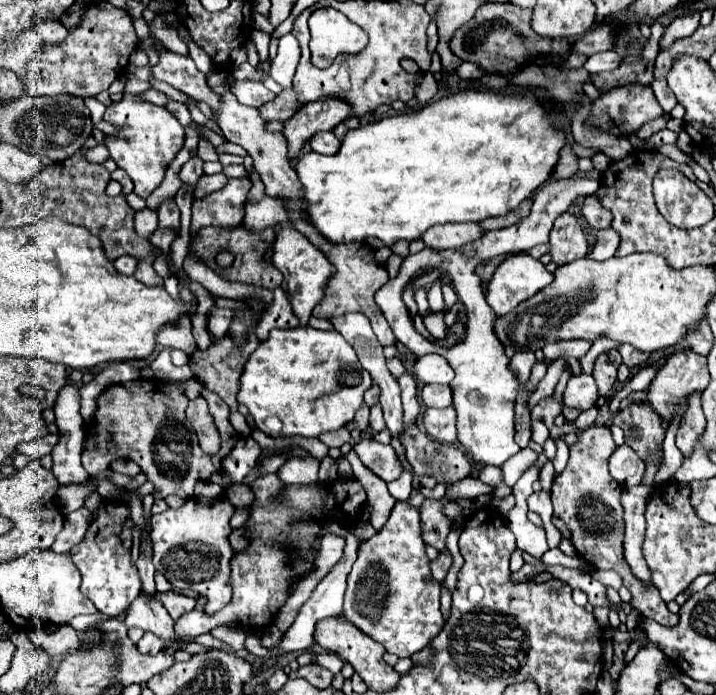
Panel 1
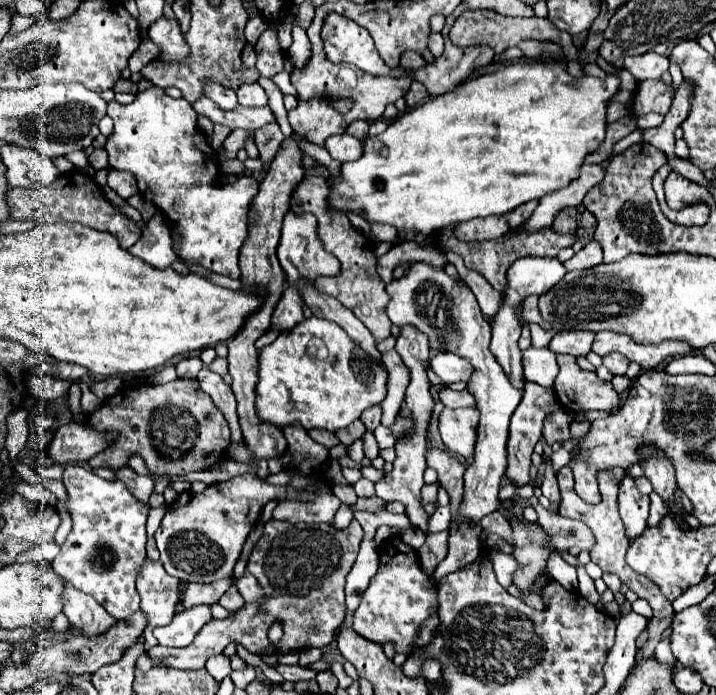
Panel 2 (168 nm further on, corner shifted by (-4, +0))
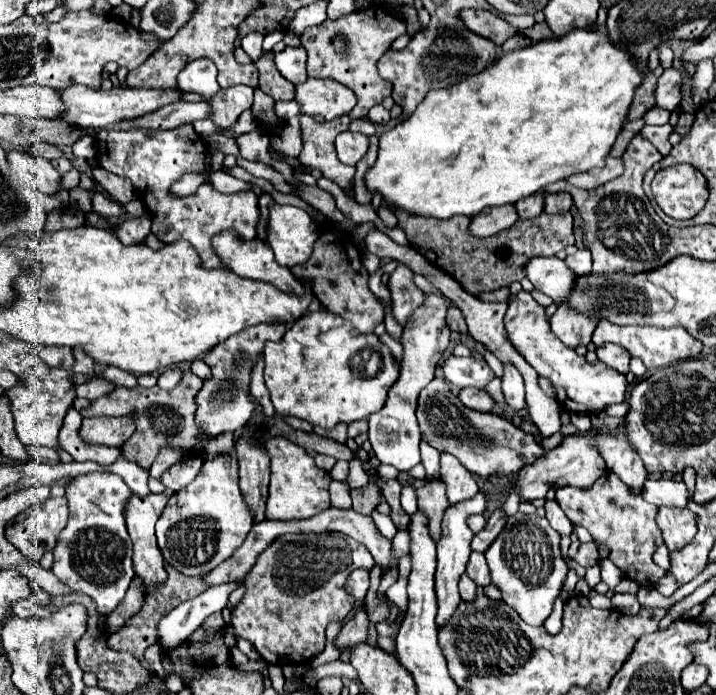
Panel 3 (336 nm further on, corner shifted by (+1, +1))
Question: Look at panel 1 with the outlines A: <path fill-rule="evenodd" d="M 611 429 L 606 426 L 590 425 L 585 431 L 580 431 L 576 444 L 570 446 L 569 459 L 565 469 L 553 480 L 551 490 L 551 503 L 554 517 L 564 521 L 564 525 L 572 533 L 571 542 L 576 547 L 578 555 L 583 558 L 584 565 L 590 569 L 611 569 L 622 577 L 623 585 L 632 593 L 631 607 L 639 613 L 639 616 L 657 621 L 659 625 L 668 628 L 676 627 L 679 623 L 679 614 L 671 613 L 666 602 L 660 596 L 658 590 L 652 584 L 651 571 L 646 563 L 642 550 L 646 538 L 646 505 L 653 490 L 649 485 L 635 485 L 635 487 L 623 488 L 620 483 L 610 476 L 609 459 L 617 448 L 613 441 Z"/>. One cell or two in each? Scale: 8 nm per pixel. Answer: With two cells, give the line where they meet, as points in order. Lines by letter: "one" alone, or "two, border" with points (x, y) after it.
A: two, border (623, 488), (620, 498), (624, 524), (623, 557), (631, 572), (643, 583), (652, 586)

